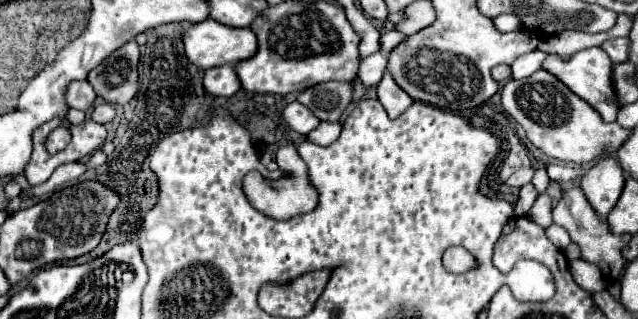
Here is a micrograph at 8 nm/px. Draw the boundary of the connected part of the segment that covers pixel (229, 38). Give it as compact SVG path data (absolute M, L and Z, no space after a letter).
M206 19L202 23L192 25L184 33L184 53L188 55L190 63L196 63L200 69L210 69L218 65L234 65L242 59L248 59L256 53L256 35L246 27L246 29L234 29L222 23L216 23L214 19Z

